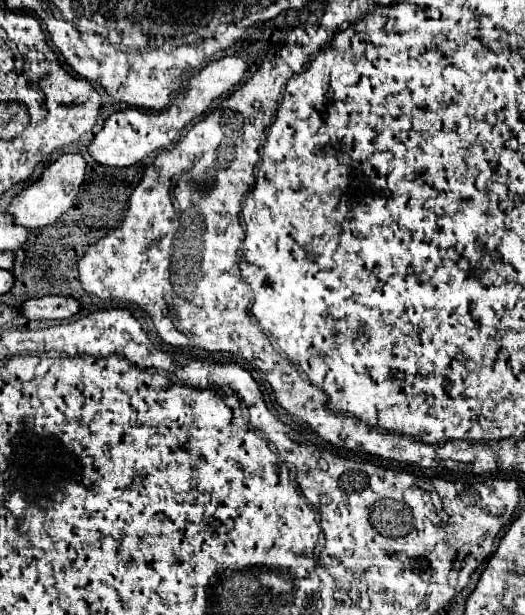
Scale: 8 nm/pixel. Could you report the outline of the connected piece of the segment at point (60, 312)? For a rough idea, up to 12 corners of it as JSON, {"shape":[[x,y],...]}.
{"shape":[[73,297],[29,299],[27,319],[63,321],[81,311]]}

